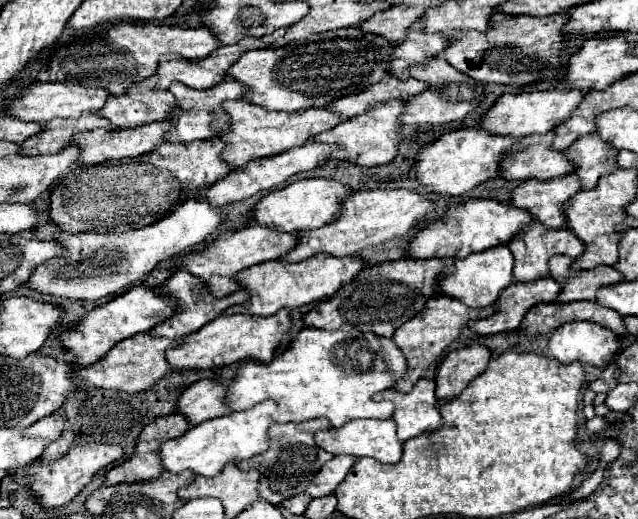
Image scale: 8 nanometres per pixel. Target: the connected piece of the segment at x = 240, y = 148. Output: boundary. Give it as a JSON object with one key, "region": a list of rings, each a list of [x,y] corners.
{"region":[[[236,100],[234,104],[226,104],[226,112],[230,112],[230,122],[234,124],[234,128],[230,128],[230,132],[226,132],[226,136],[220,138],[226,140],[226,152],[222,156],[226,156],[226,162],[232,168],[244,166],[250,160],[276,156],[290,148],[312,142],[312,138],[316,138],[320,132],[330,130],[342,122],[342,116],[332,112],[330,108],[308,108],[302,112],[274,112],[256,106],[248,100]]]}

